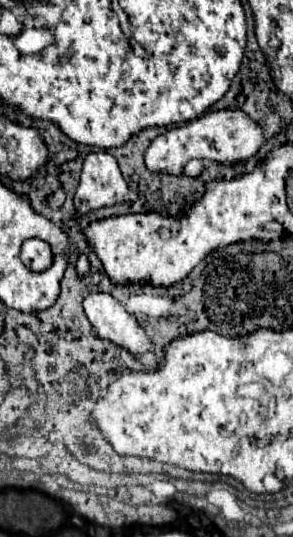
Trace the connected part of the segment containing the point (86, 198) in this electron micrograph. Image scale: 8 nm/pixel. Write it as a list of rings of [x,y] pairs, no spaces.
[[[98,151],[83,160],[80,187],[73,201],[76,213],[85,215],[104,205],[138,201],[138,191],[130,189],[124,181],[116,159],[106,151]]]

